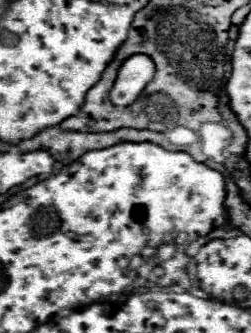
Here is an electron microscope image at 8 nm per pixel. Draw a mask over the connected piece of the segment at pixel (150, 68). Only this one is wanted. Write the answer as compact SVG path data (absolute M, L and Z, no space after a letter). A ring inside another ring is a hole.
M133 54L119 66L119 74L109 92L115 106L129 106L141 94L145 84L155 76L155 64L147 54Z

